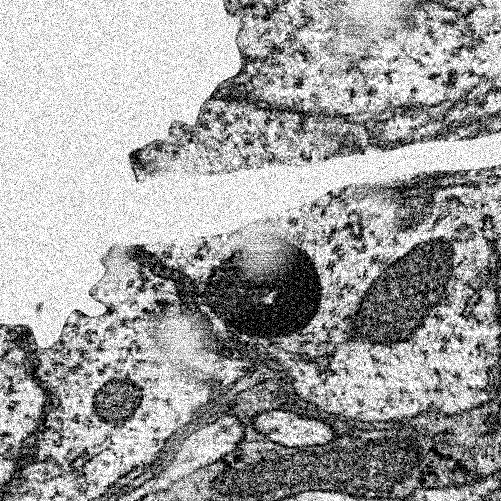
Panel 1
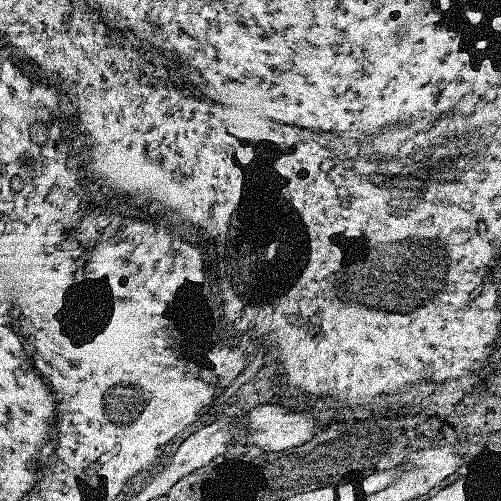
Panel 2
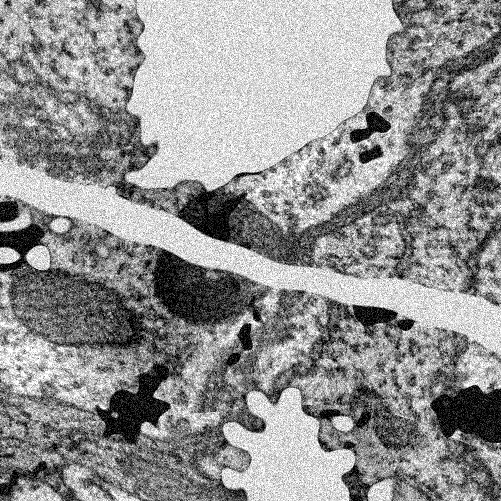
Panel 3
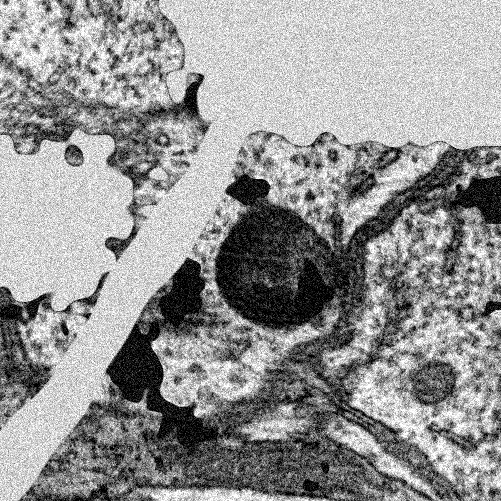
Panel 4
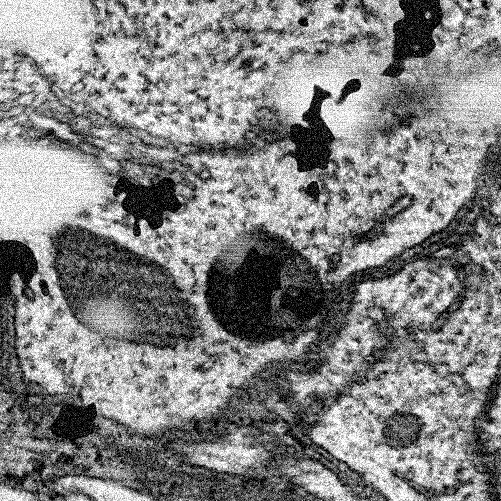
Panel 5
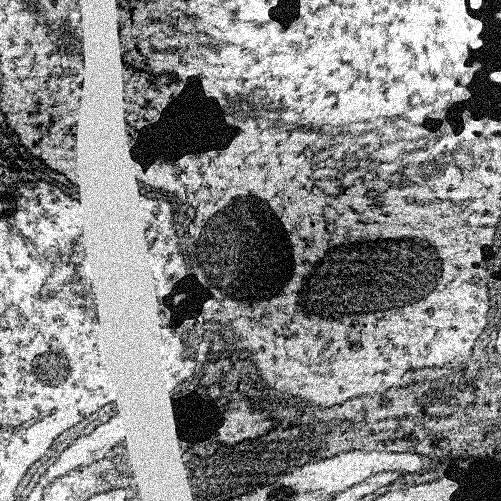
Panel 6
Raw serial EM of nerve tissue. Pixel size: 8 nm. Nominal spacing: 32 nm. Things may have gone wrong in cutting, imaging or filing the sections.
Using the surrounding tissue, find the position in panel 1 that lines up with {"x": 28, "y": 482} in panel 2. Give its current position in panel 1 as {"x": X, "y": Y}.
{"x": 6, "y": 471}

